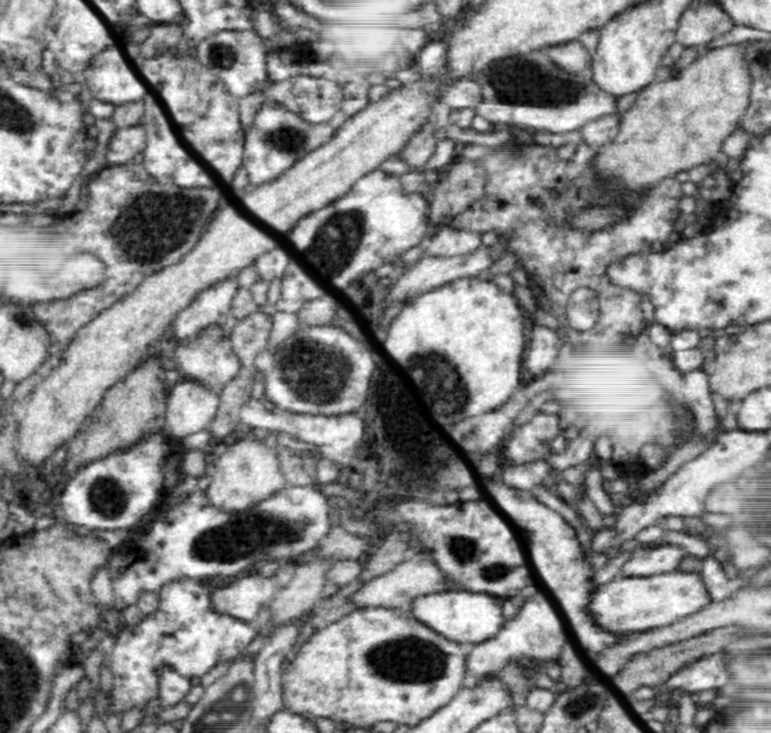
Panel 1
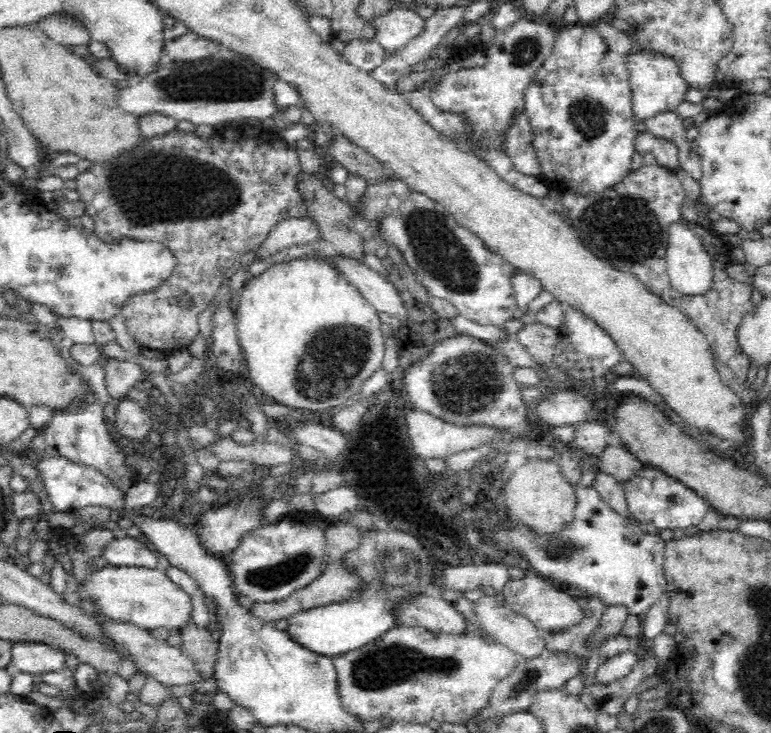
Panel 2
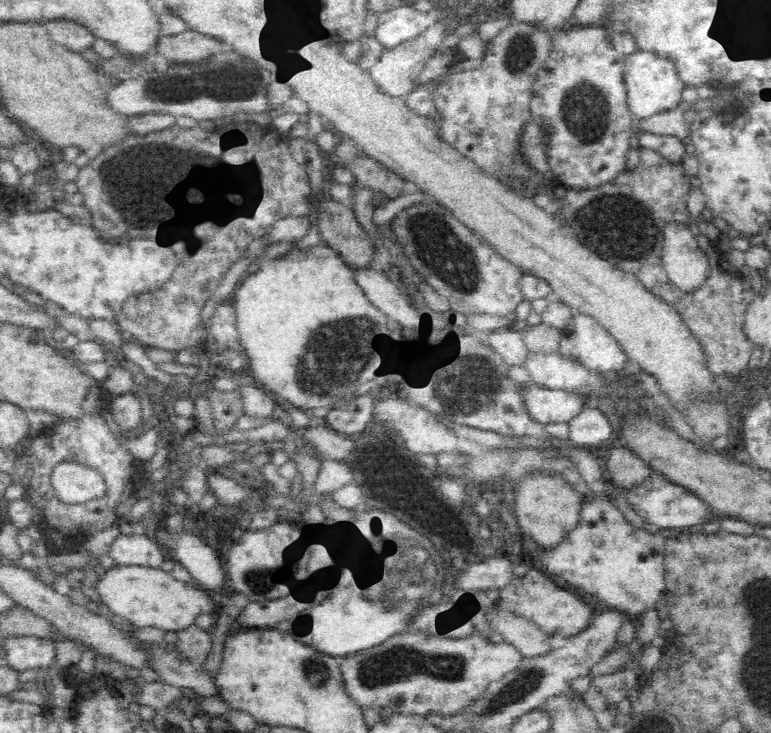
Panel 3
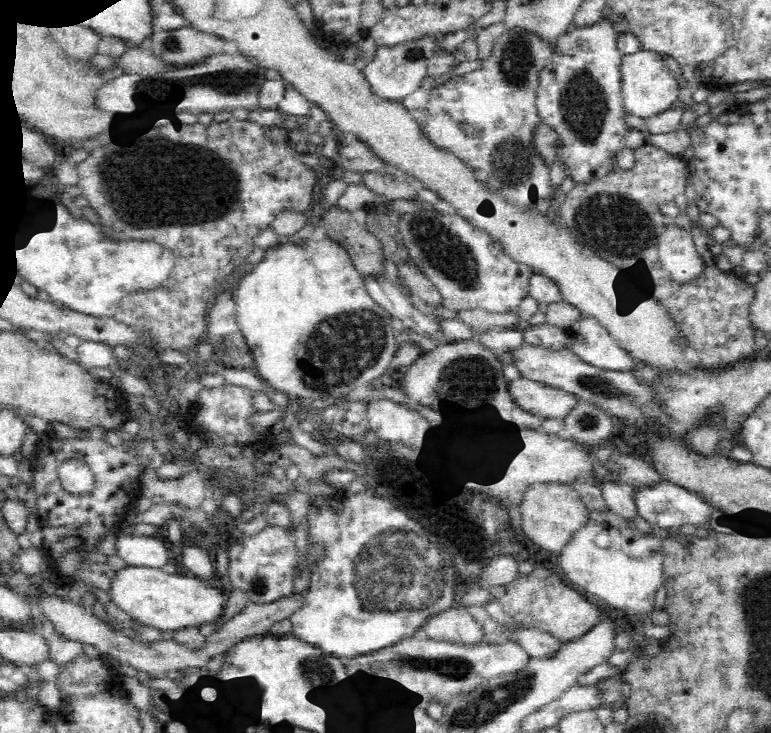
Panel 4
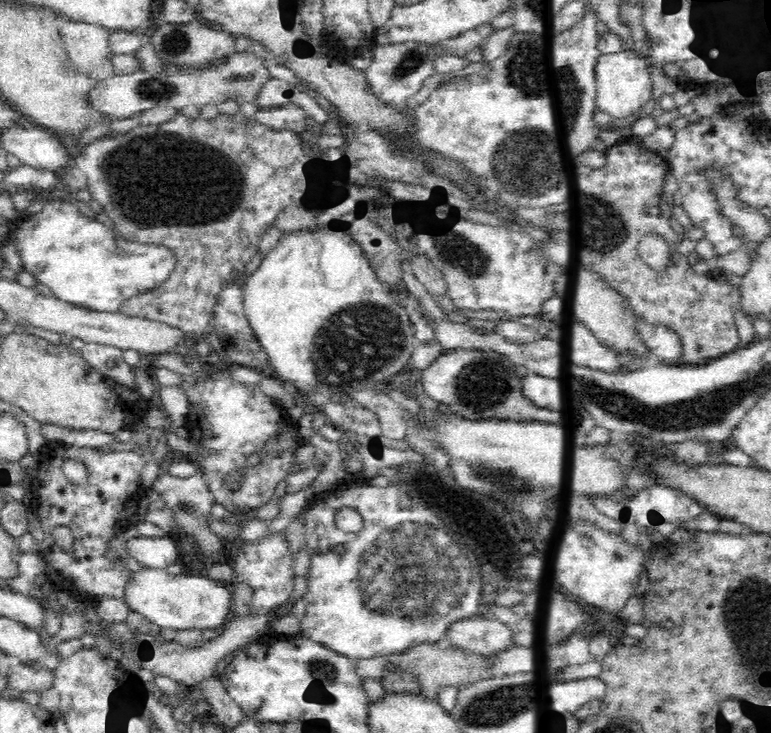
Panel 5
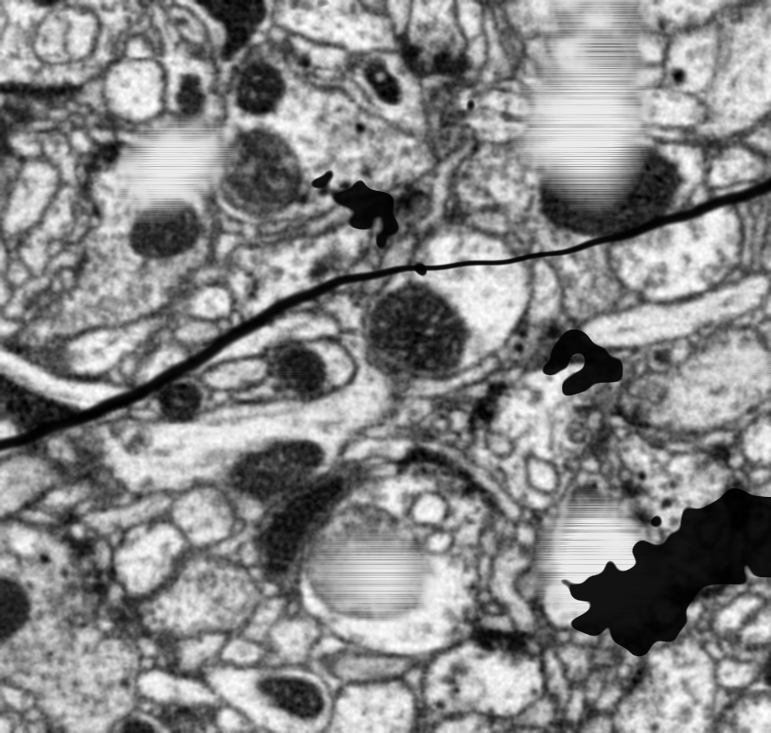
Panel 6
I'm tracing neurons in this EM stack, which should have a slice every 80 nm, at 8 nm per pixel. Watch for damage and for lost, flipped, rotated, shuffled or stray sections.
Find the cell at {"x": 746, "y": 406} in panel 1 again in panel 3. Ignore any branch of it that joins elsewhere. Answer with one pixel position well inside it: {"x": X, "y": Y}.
{"x": 3, "y": 426}

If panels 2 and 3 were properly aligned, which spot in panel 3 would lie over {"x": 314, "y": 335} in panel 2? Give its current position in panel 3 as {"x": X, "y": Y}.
{"x": 314, "y": 335}

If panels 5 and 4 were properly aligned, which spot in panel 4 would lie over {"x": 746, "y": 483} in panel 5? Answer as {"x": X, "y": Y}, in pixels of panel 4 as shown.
{"x": 757, "y": 483}

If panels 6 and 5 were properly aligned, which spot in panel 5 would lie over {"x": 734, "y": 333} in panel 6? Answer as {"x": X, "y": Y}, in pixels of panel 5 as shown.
{"x": 38, "y": 339}

